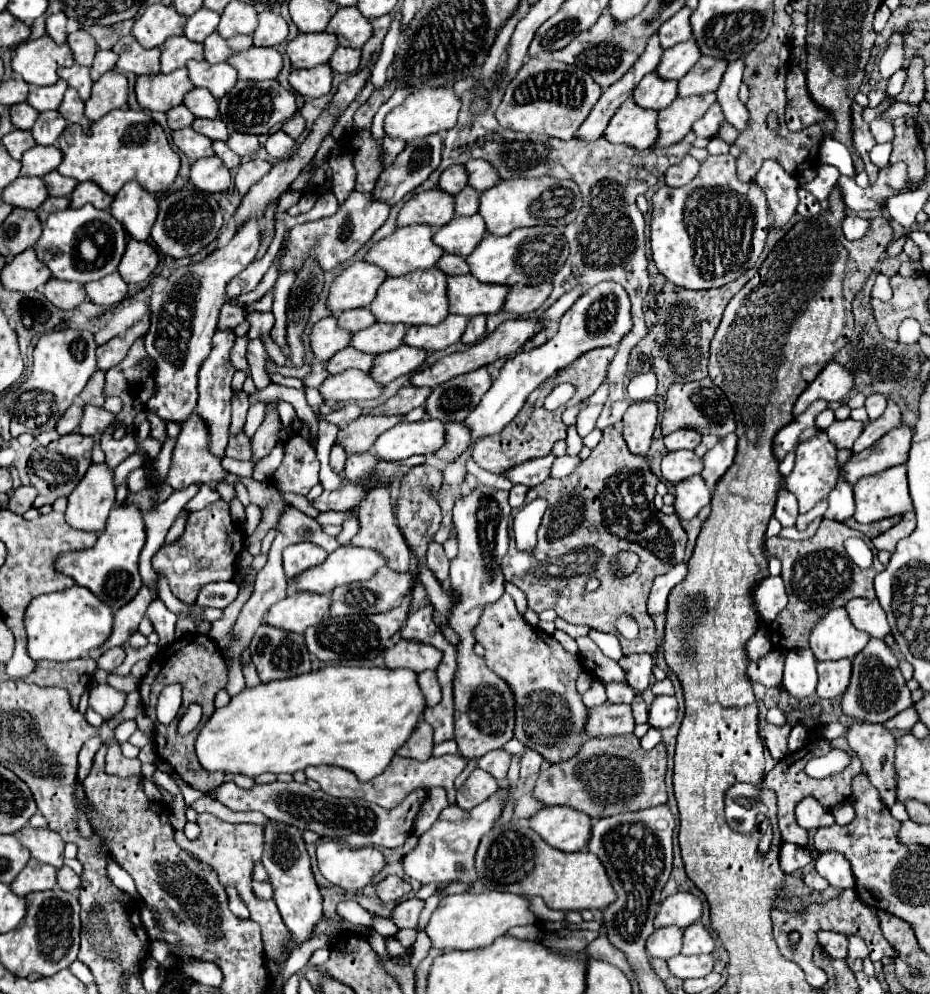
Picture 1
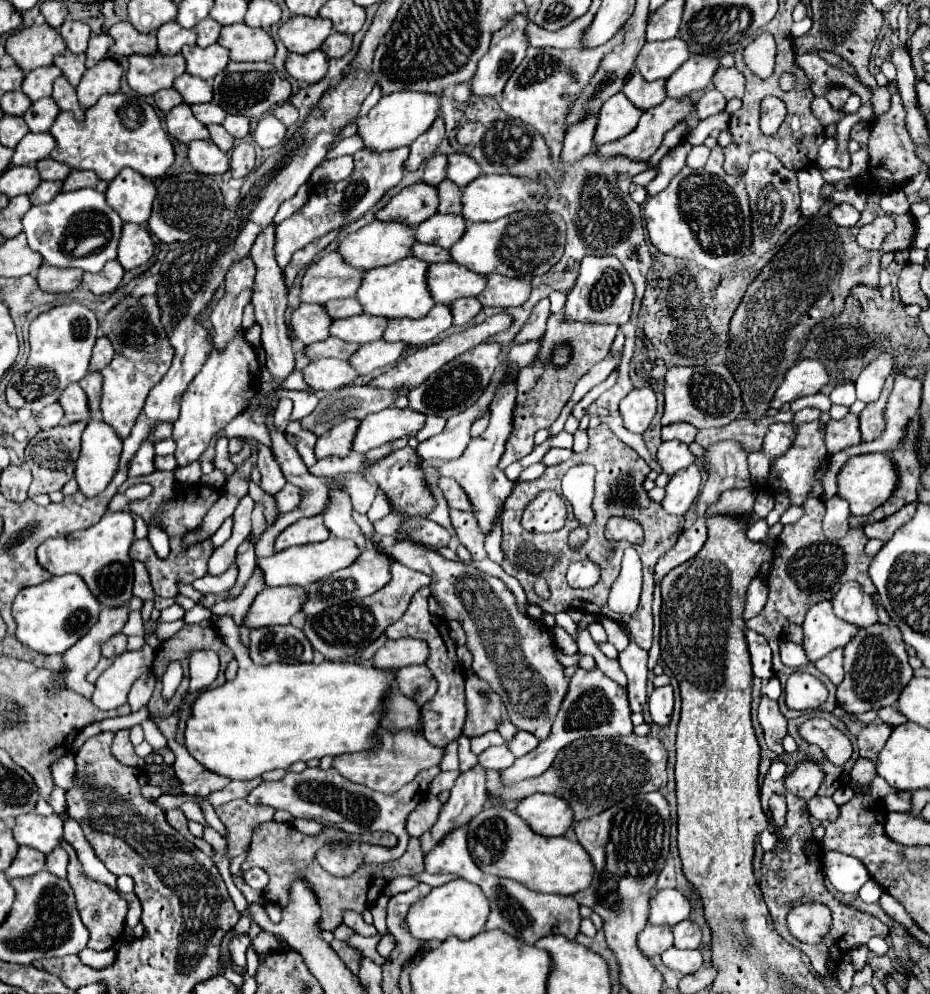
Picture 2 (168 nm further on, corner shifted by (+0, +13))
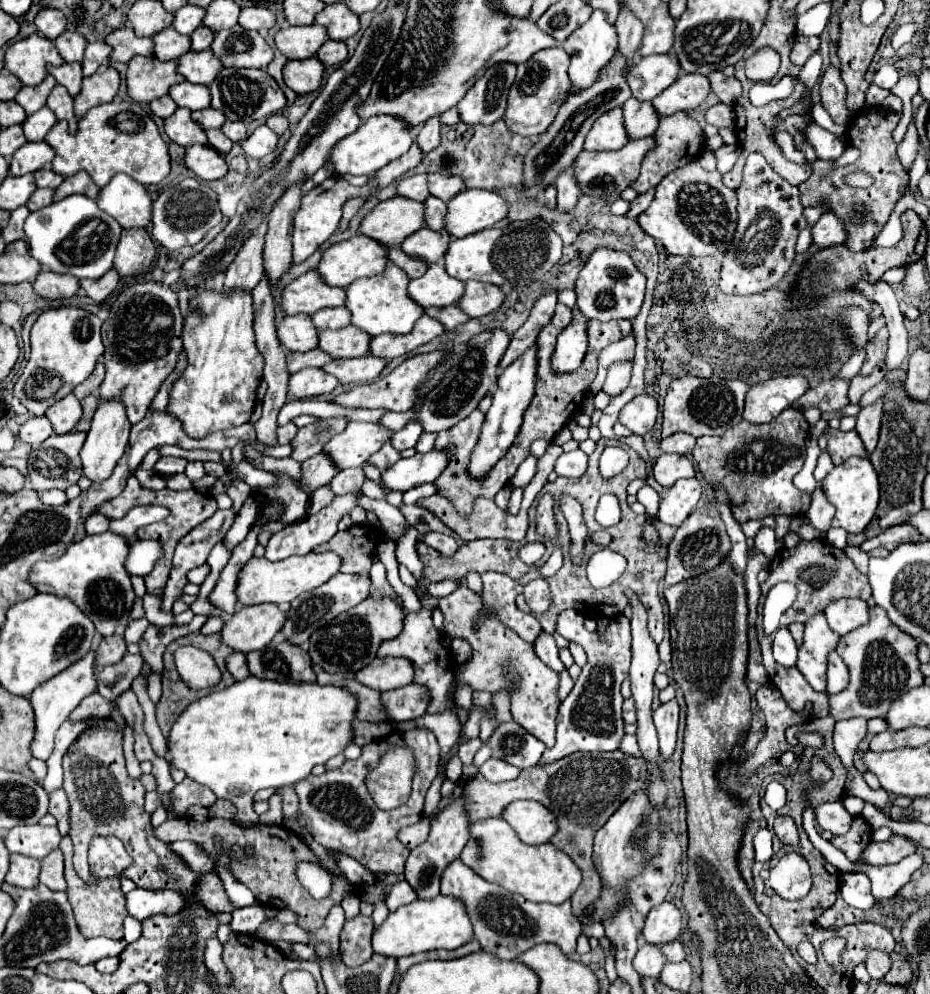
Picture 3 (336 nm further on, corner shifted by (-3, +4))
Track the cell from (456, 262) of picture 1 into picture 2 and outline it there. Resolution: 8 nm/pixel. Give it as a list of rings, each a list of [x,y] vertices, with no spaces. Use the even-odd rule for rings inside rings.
[[[416,242],[412,246],[412,256],[416,256],[418,260],[424,260],[428,264],[432,264],[432,262],[448,262],[450,260],[448,250],[442,250],[442,248],[432,246],[432,244],[420,244],[420,242]]]

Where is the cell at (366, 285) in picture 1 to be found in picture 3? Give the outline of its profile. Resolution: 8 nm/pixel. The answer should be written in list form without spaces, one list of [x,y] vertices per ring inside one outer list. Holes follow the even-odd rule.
[[[309,271],[285,287],[283,311],[287,315],[313,315],[325,307],[341,307],[345,305],[345,293],[345,287],[327,285],[319,271]]]

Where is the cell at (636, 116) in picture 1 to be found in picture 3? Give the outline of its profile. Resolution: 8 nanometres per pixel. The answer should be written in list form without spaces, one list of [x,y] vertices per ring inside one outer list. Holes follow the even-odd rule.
[[[611,109],[603,113],[585,139],[587,151],[605,151],[605,149],[621,149],[629,141],[623,109]]]

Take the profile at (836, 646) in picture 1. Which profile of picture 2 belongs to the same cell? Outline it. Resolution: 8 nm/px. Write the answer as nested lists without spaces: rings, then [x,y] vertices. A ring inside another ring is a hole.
[[[818,602],[810,606],[802,628],[802,648],[812,664],[828,652],[832,652],[834,648],[844,648],[850,642],[850,638],[858,632],[858,626],[834,616],[830,602]]]

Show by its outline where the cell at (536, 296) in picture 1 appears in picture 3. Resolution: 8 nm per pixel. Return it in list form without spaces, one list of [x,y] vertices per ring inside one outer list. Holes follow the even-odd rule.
[[[467,281],[461,303],[457,303],[469,317],[483,317],[495,313],[505,303],[505,293],[497,285],[481,285],[481,281]]]

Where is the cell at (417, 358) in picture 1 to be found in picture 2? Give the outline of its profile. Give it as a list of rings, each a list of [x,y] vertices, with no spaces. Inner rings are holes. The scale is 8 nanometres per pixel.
[[[378,340],[378,342],[370,342],[370,344],[364,344],[358,348],[358,352],[354,352],[354,356],[350,356],[348,364],[358,372],[358,374],[370,374],[378,368],[386,368],[386,366],[392,366],[400,354],[404,352],[406,344],[402,342],[384,342],[384,340]]]

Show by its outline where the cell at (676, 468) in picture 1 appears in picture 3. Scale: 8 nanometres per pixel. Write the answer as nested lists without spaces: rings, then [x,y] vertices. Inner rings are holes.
[[[663,453],[653,467],[653,475],[659,485],[671,487],[671,485],[675,485],[675,481],[679,481],[683,477],[695,477],[695,465],[685,455]]]

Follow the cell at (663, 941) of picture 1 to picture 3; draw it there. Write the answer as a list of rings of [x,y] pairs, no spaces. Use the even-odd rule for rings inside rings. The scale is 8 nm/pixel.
[[[645,943],[645,945],[637,951],[635,961],[633,961],[635,969],[637,969],[643,977],[647,977],[647,975],[657,977],[657,975],[661,973],[661,969],[663,969],[665,963],[667,963],[667,957],[663,955],[661,947],[659,947],[659,945],[651,945],[651,943]]]

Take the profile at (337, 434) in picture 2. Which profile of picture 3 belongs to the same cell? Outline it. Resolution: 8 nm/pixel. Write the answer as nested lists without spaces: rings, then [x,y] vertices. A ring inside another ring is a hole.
[[[317,453],[309,461],[303,461],[301,469],[303,477],[299,479],[299,485],[303,485],[307,493],[313,493],[317,487],[327,485],[339,473],[337,465],[331,461],[327,453]]]

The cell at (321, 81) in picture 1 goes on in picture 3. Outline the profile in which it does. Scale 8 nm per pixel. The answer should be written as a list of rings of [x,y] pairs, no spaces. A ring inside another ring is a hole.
[[[303,59],[303,61],[287,61],[283,67],[283,79],[289,89],[293,89],[297,95],[313,93],[323,85],[323,73],[325,65],[317,59]]]

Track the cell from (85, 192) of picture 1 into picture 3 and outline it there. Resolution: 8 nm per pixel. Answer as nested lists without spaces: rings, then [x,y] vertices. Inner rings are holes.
[[[81,171],[81,173],[75,173],[71,177],[65,177],[65,181],[55,189],[53,201],[61,201],[61,199],[65,199],[65,197],[69,197],[73,193],[83,193],[87,197],[97,199],[99,197],[99,191],[101,189],[93,183],[93,179],[85,171]]]

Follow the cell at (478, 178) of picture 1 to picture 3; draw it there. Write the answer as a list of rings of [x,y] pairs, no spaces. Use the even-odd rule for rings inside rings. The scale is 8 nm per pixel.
[[[439,173],[429,175],[431,195],[435,195],[443,201],[451,201],[461,189],[465,189],[465,181],[457,175],[439,175]]]

